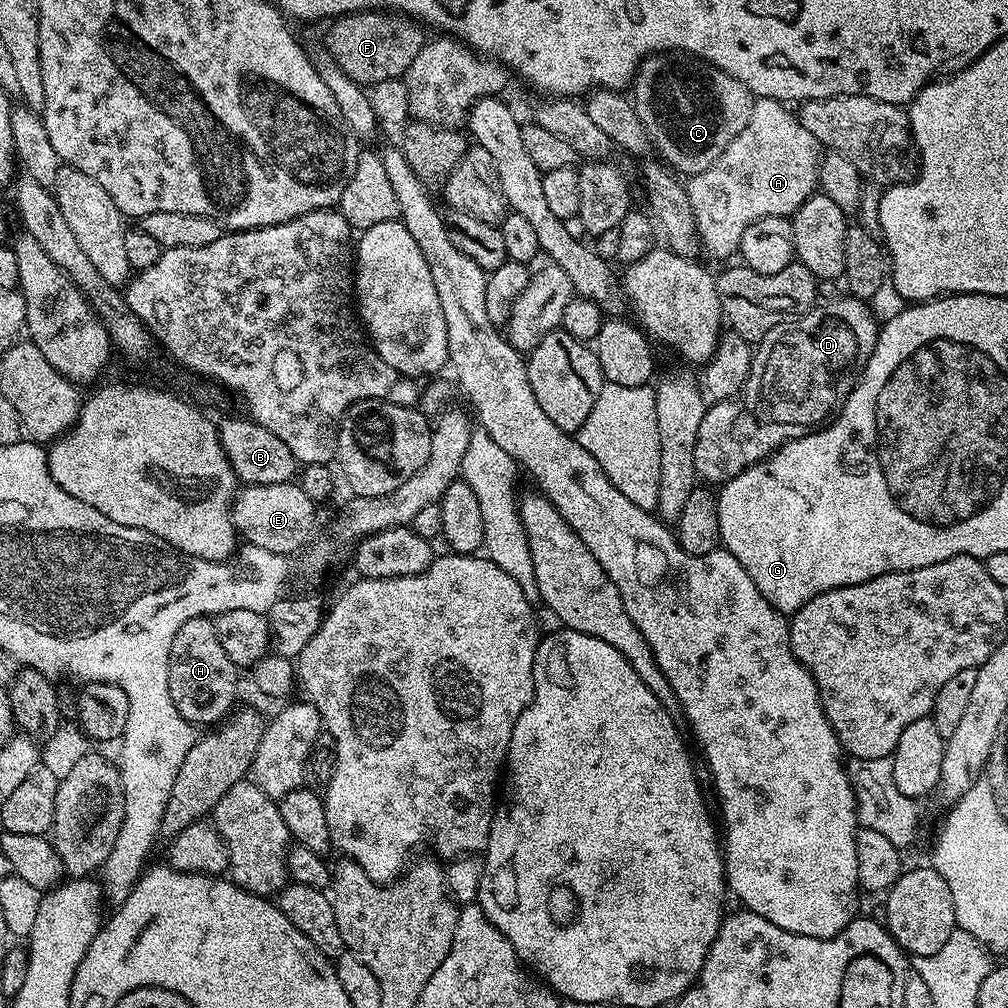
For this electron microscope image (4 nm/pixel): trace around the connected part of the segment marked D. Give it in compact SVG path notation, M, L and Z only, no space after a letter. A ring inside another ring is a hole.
M844 294L841 296L841 300L832 300L829 304L817 303L800 316L790 320L783 320L781 324L769 330L755 345L752 353L750 374L746 378L744 385L740 387L740 393L737 396L733 396L730 400L717 400L711 406L705 407L702 426L698 426L698 438L694 441L694 470L697 477L705 485L723 486L726 481L737 476L742 470L749 468L751 464L758 464L767 460L773 452L777 452L779 448L783 448L791 440L797 440L811 432L821 431L839 413L841 406L846 402L846 398L852 393L852 387L860 379L861 371L868 365L868 359L874 350L878 335L878 320L876 324L871 310L868 309L871 307L865 301L856 300L850 295Z

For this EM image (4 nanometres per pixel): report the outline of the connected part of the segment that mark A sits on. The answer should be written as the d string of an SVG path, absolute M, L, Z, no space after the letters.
M757 99L750 110L750 118L746 126L722 150L722 154L706 170L702 170L697 176L687 181L690 210L696 223L696 232L700 236L700 246L705 253L724 260L727 256L735 257L740 251L742 234L746 226L750 226L756 220L767 216L794 215L818 188L816 171L820 169L821 145L816 143L814 134L802 126L799 115L792 112L791 107L785 106L779 100Z

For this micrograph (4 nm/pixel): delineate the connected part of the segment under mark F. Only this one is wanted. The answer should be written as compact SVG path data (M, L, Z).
M391 10L349 12L347 16L335 17L328 26L327 55L362 86L375 86L386 79L401 79L426 42L425 29L417 21Z

